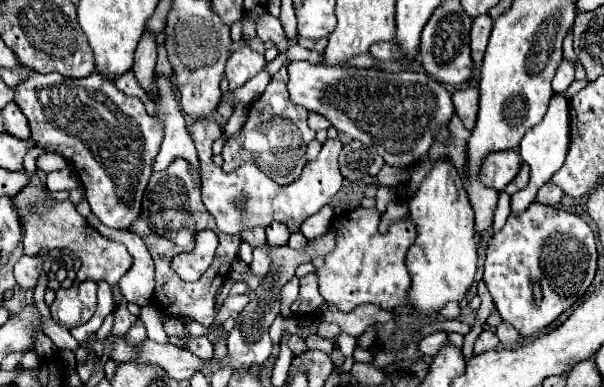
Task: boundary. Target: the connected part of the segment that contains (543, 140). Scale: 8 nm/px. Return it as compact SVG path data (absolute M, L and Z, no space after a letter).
M554 94L552 100L550 100L550 108L544 116L544 120L534 126L532 130L528 130L522 138L522 144L520 144L520 156L522 160L530 166L530 184L516 192L512 196L512 202L510 202L510 208L512 208L512 214L520 214L526 206L530 206L534 200L536 200L536 192L540 186L544 186L548 182L550 176L554 176L562 164L564 164L564 158L566 158L566 152L568 152L568 142L570 142L570 122L568 122L568 100L562 96L562 94Z

